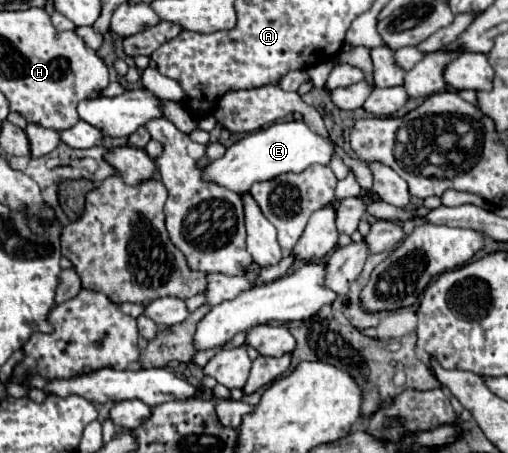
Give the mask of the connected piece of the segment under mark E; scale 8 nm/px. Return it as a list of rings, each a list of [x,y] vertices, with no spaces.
[[[303,120],[271,124],[265,130],[257,130],[225,150],[221,158],[205,168],[205,182],[217,182],[227,190],[247,194],[255,182],[273,180],[285,172],[303,172],[311,164],[329,164],[333,158],[333,142],[317,136]]]

